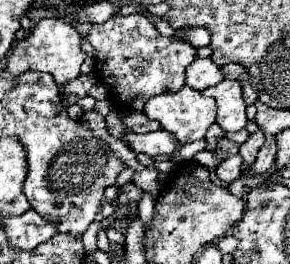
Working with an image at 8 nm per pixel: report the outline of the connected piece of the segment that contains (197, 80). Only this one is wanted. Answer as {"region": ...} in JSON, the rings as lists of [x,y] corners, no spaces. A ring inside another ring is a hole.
{"region":[[[196,58],[188,68],[186,68],[186,84],[194,90],[206,90],[210,86],[216,86],[222,82],[224,76],[220,68],[210,60],[210,58]]]}

